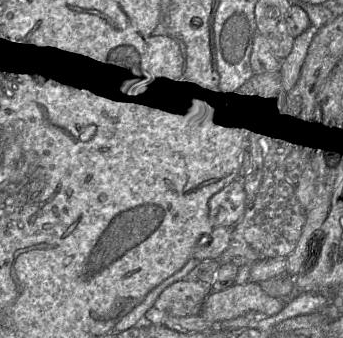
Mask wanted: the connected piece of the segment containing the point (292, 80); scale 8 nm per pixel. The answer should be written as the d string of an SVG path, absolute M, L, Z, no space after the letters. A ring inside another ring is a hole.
M310 25L302 34L297 36L289 55L283 59L281 77L286 90L290 91L297 82L301 66L318 29Z

